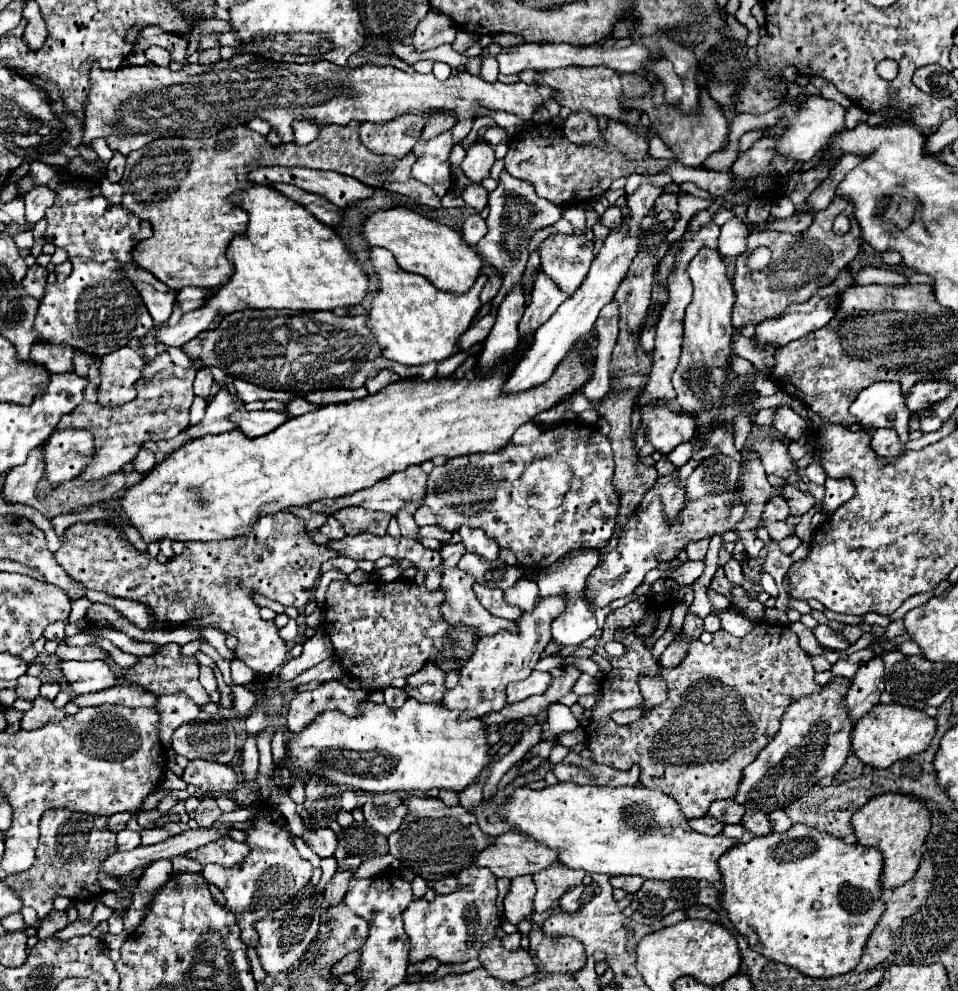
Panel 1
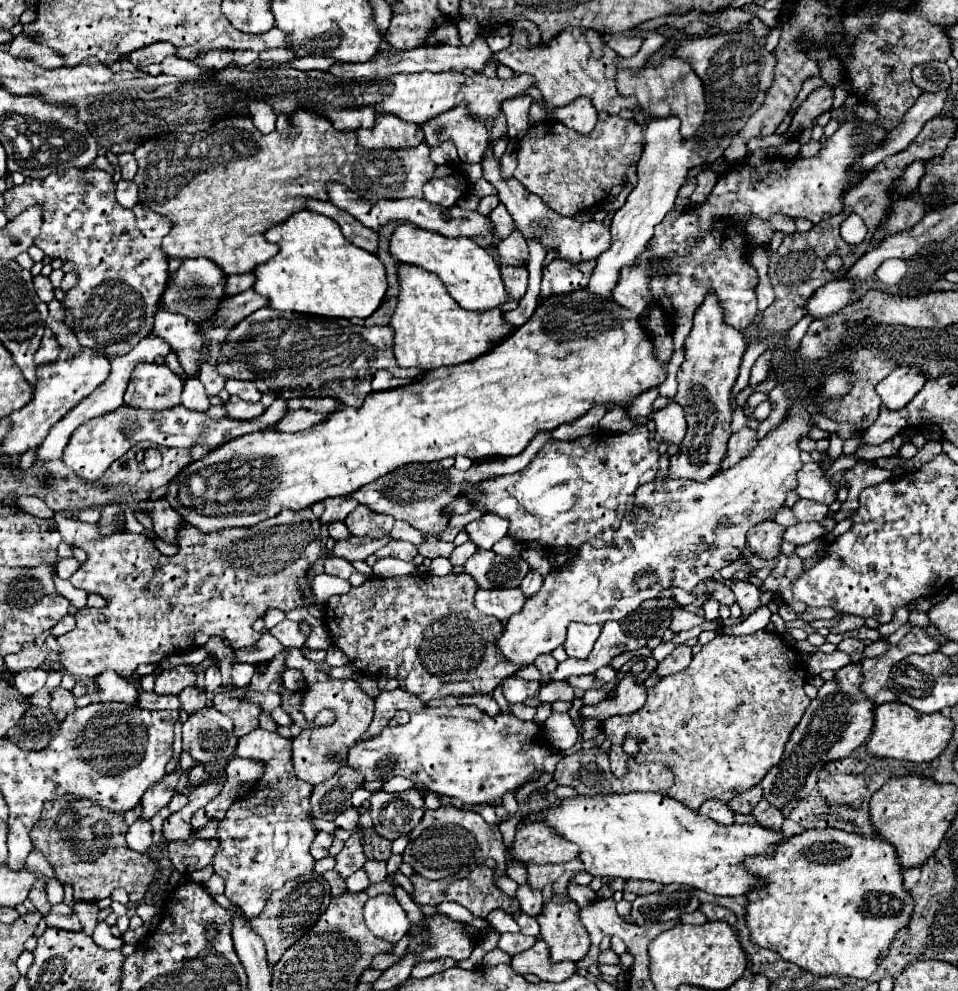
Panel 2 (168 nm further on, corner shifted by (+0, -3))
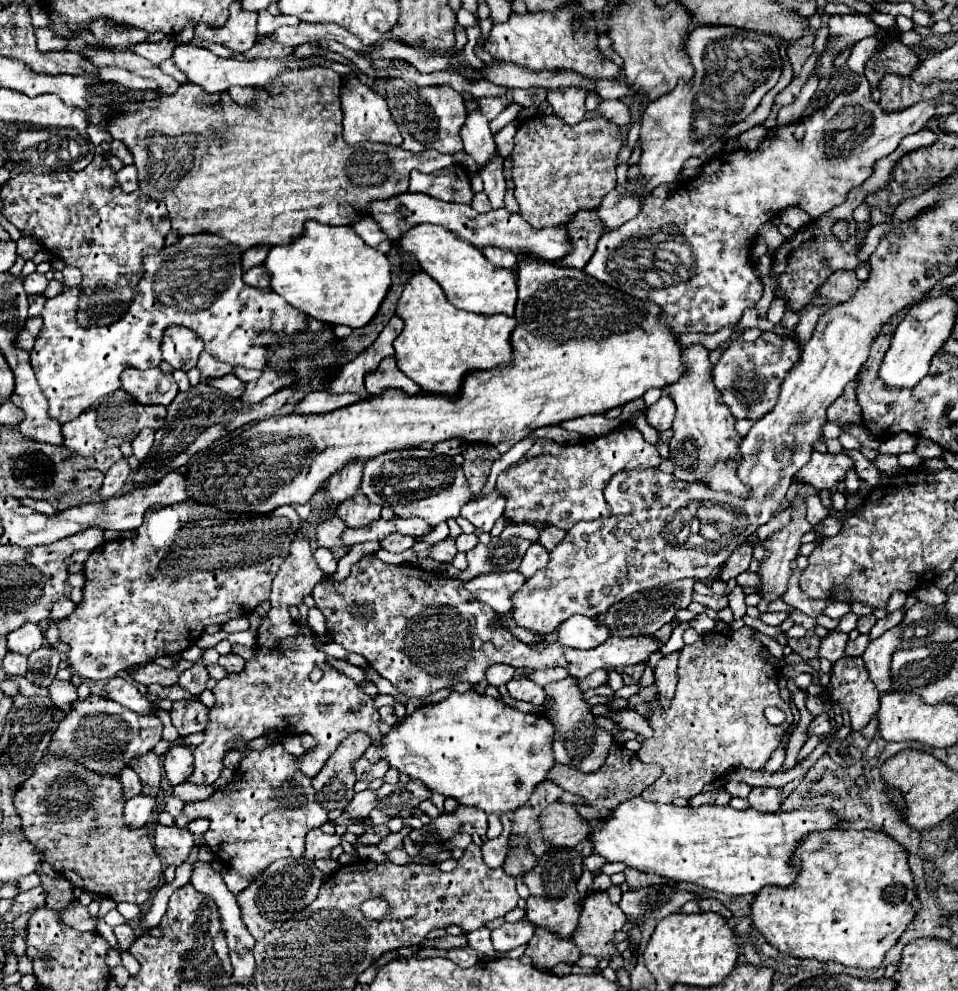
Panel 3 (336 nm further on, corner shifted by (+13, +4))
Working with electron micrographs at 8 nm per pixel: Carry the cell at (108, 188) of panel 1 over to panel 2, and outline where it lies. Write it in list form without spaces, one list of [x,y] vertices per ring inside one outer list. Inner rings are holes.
[[[119,180],[119,182],[117,182],[115,196],[117,196],[117,202],[119,202],[123,208],[131,208],[131,206],[135,206],[135,204],[139,202],[135,182],[125,182],[125,180]]]

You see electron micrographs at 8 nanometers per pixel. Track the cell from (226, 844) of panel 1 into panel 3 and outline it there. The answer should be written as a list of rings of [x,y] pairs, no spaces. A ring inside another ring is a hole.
[[[158,825],[154,831],[154,845],[162,863],[178,867],[184,863],[184,859],[192,851],[194,837],[188,829]]]

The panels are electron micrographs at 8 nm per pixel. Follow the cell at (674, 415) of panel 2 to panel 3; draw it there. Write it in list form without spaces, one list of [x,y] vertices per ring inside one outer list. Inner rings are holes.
[[[662,395],[652,407],[648,407],[646,419],[656,431],[666,431],[672,427],[674,413],[674,401],[668,395]]]

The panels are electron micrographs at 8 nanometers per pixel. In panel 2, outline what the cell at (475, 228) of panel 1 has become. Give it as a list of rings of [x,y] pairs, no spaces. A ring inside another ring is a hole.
[[[499,204],[487,218],[491,218],[491,224],[495,226],[495,234],[499,234],[501,240],[513,232],[513,218],[509,216],[509,212],[503,204]]]

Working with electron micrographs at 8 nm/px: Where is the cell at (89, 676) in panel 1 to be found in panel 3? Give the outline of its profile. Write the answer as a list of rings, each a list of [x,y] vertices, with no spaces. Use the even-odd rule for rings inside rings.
[[[114,677],[114,679],[110,679],[106,685],[108,685],[108,697],[110,697],[110,699],[118,701],[120,705],[124,705],[124,707],[128,707],[128,709],[132,709],[132,711],[136,711],[136,713],[156,715],[156,711],[160,709],[158,703],[150,701],[132,679]]]

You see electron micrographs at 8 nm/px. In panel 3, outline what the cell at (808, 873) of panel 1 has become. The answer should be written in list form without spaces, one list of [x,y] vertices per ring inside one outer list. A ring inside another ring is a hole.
[[[830,829],[810,833],[798,845],[794,859],[800,873],[788,889],[764,887],[752,903],[752,919],[756,929],[784,955],[800,959],[834,961],[846,967],[876,969],[882,965],[886,951],[898,941],[914,919],[912,899],[916,897],[914,877],[908,867],[908,851],[882,831]]]

